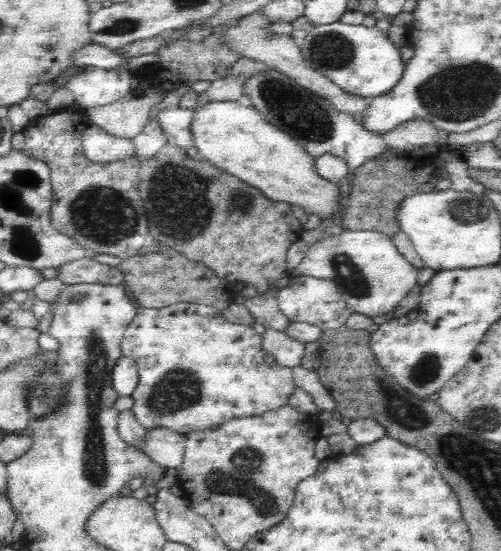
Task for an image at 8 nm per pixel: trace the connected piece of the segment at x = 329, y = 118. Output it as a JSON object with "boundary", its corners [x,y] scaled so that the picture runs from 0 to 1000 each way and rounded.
{"boundary":[[[513,125],[501,140],[485,147],[485,174],[495,178],[499,191],[511,196],[535,223],[547,225],[559,238],[593,254],[613,279],[663,279],[695,298],[697,316],[677,332],[683,358],[693,358],[699,325],[713,303],[754,285],[774,269],[762,241],[731,234],[707,209],[675,201],[659,183],[589,152],[587,145],[555,132],[551,125]]]}

